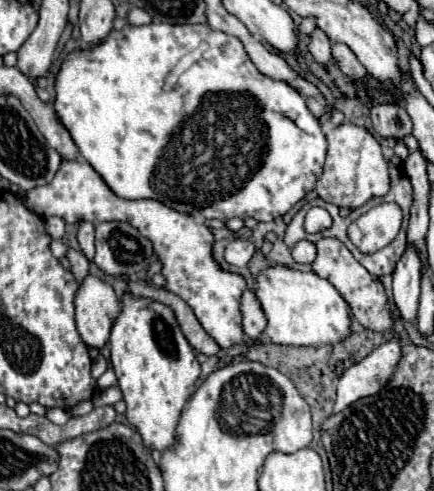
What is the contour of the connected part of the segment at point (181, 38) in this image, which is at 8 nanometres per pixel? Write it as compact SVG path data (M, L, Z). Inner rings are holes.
M127 24L127 26L123 26L123 30L111 30L109 38L105 42L101 42L99 46L95 46L91 50L73 52L65 58L65 62L57 74L57 80L55 80L55 90L57 90L55 110L57 110L63 126L71 132L71 138L77 144L81 156L93 166L93 170L103 178L103 182L107 182L107 186L111 186L111 190L119 198L125 198L125 200L151 198L151 200L163 202L165 206L169 206L177 212L191 212L193 216L199 216L201 212L207 212L211 208L211 218L221 218L221 220L255 218L257 222L271 222L273 218L289 212L299 200L303 200L307 196L307 192L311 192L315 188L315 182L325 164L327 140L321 132L319 120L307 110L305 98L295 88L291 88L287 82L273 80L273 78L261 74L257 70L257 66L253 66L251 58L247 58L247 52L243 50L241 42L235 36L211 30L207 24L195 24L195 26L171 26L171 24L129 26ZM223 44L227 44L227 52L221 50ZM189 52L191 52L191 64L181 66L181 64L185 64L183 60L189 56ZM169 74L175 74L175 84L173 84L173 88L165 90L163 84Z

